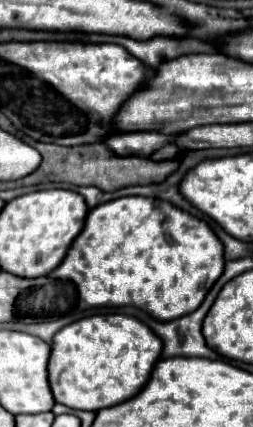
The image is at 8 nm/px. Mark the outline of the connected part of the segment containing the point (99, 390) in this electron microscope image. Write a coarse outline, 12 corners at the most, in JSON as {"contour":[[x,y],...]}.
{"contour":[[130,315],[54,335],[56,403],[100,411],[142,391],[162,339]]}

